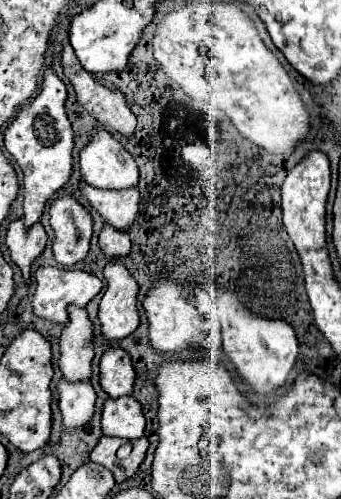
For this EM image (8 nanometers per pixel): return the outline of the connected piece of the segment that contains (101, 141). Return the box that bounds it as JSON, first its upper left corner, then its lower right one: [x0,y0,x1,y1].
[79,128,137,190]

